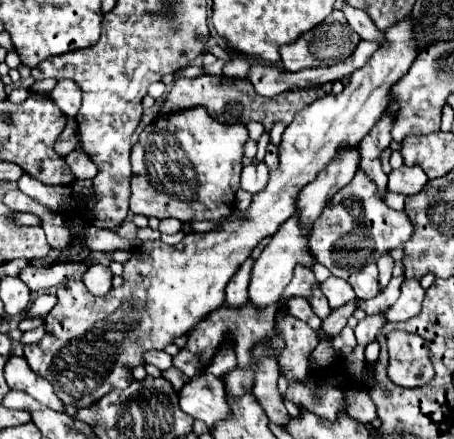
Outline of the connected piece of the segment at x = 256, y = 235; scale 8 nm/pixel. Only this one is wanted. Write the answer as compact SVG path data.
M400 19L396 27L390 27L390 31L384 33L386 43L374 51L374 55L366 61L364 67L356 69L350 75L348 85L344 85L342 93L334 95L328 93L326 97L314 101L310 107L304 107L294 121L286 127L282 141L280 141L280 165L270 171L270 181L266 189L258 195L254 195L250 207L242 211L232 221L232 233L224 229L214 229L208 233L188 233L184 235L182 243L176 247L170 247L166 243L158 241L146 241L142 247L132 251L132 257L124 263L124 283L118 289L110 289L104 297L94 297L90 291L86 291L82 281L68 281L58 287L58 303L54 309L46 315L46 335L42 341L26 345L24 357L32 371L44 379L48 379L54 387L54 393L64 405L74 407L88 407L96 403L100 397L104 397L112 389L126 389L132 383L132 367L142 365L142 355L150 349L164 349L172 343L174 337L186 335L194 325L198 325L208 313L216 311L224 303L224 289L232 275L242 267L242 263L250 257L252 249L266 237L272 237L274 231L282 223L286 223L296 213L296 201L298 191L302 191L304 185L316 179L316 175L326 167L328 161L334 159L342 143L358 145L362 141L362 135L378 123L382 117L382 111L386 111L388 103L388 91L390 87L410 69L410 63L418 57L418 47L414 47L414 31L410 31L410 23L406 19Z

